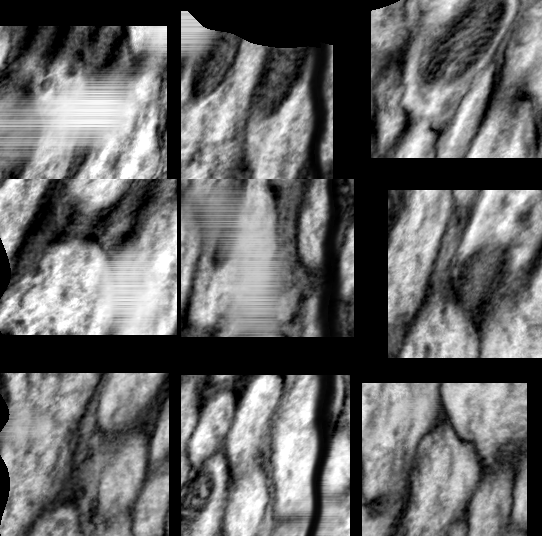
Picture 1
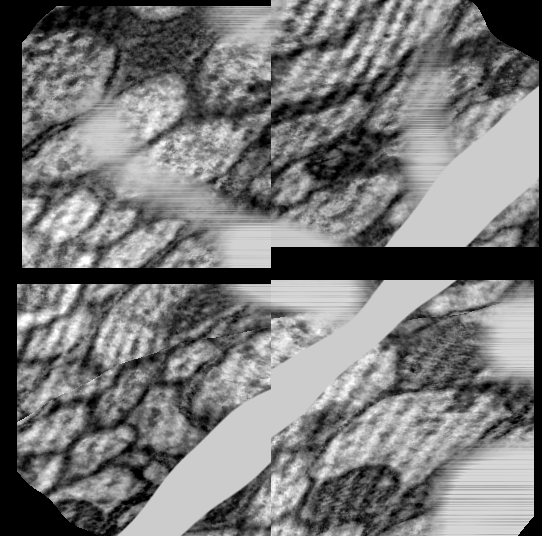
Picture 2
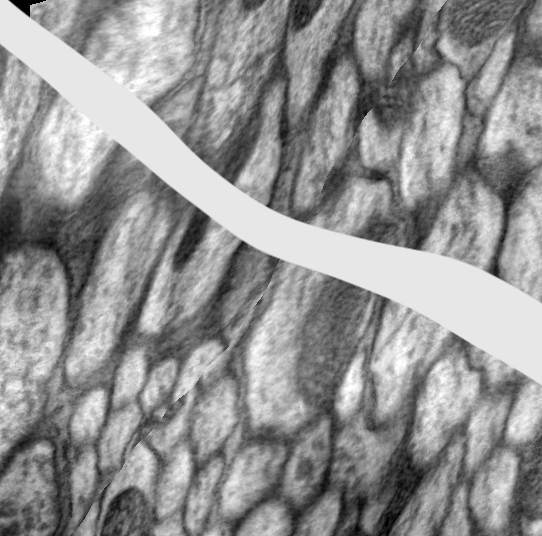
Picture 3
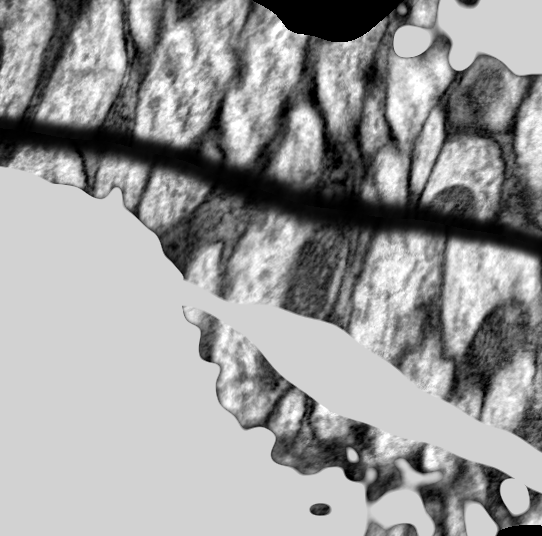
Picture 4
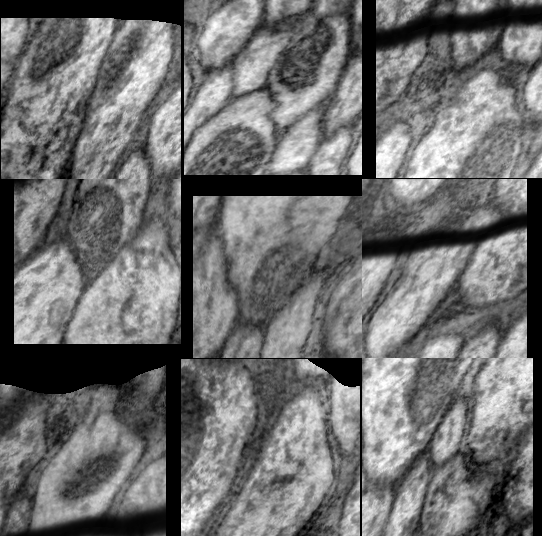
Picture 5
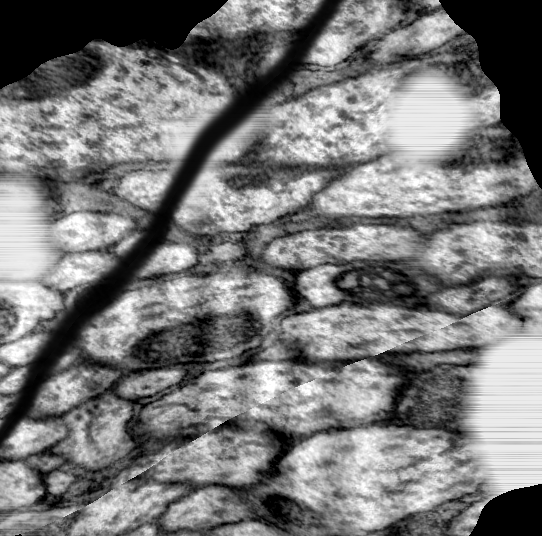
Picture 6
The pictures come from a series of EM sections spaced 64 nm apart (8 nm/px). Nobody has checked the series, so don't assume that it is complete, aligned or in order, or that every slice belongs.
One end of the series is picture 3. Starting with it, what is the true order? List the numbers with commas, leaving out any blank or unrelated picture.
3, 1, 6, 5, 4, 2

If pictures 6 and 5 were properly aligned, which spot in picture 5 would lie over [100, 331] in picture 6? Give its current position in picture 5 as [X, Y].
[382, 450]

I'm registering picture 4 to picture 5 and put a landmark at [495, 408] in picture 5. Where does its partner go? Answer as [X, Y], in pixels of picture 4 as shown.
[369, 327]

